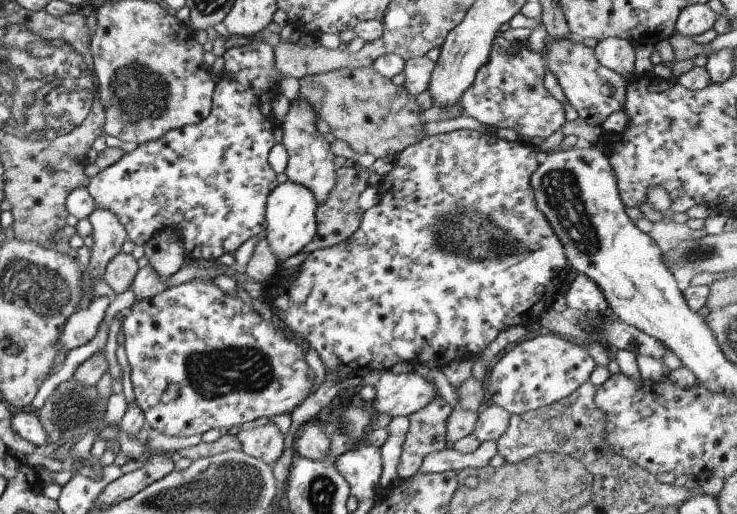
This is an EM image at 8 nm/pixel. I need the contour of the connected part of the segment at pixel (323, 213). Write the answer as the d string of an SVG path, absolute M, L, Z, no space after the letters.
M347 163L335 172L335 184L329 198L317 207L315 218L316 232L311 242L301 248L300 252L311 253L318 249L328 248L343 242L357 230L362 218L362 210L357 205L359 194L368 186L369 172L355 165Z

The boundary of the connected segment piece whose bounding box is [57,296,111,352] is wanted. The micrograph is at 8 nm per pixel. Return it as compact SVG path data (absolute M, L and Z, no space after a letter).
M107 296L95 297L85 308L71 314L57 336L57 351L69 351L89 342L95 336L110 302Z

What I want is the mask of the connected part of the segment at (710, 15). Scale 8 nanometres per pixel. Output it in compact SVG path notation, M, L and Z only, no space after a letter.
M695 3L685 6L679 12L675 20L674 33L693 37L719 26L718 14L705 3Z

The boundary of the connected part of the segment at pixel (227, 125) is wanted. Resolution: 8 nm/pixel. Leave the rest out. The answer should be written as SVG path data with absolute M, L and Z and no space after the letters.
M251 41L250 44L245 44L245 46L225 50L225 53L222 55L225 61L223 62L222 77L216 79L211 96L210 112L204 120L201 120L201 122L195 125L187 125L169 130L167 134L163 134L163 136L157 138L157 140L139 144L135 150L131 150L131 152L127 152L127 154L124 153L118 162L101 170L101 172L90 179L86 190L91 196L93 204L95 204L95 209L111 210L111 212L115 214L115 218L121 222L121 226L123 226L126 233L126 240L130 240L134 245L143 246L155 232L159 232L159 230L163 230L163 228L171 228L171 230L177 232L177 236L181 238L181 244L183 244L183 249L185 250L185 257L206 260L207 262L217 262L217 258L222 254L232 254L243 242L247 242L249 238L256 237L265 231L264 213L266 210L267 196L275 186L278 186L277 180L275 180L276 173L267 165L266 160L269 150L274 146L273 132L277 125L271 113L271 102L275 100L276 93L278 93L276 87L280 74L275 70L273 56L271 46L263 42L256 44L254 41Z

